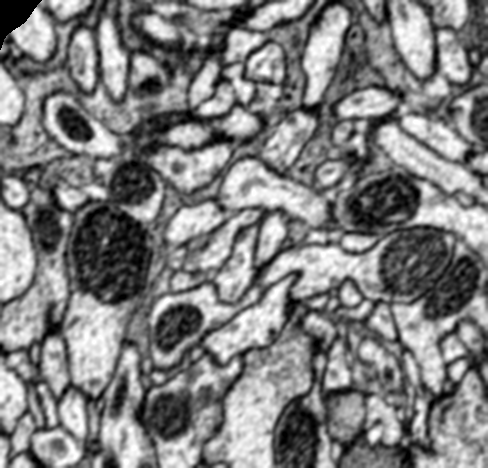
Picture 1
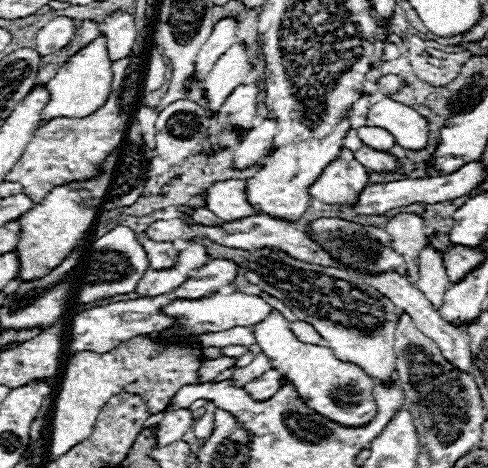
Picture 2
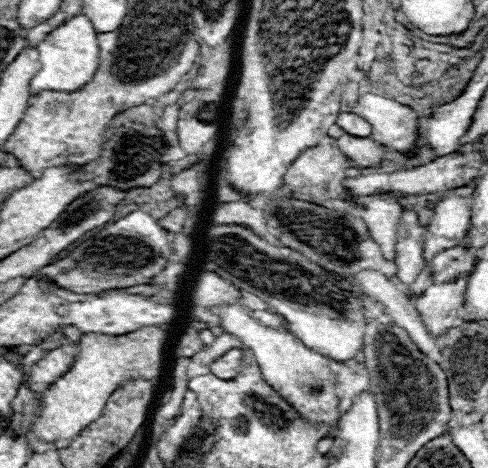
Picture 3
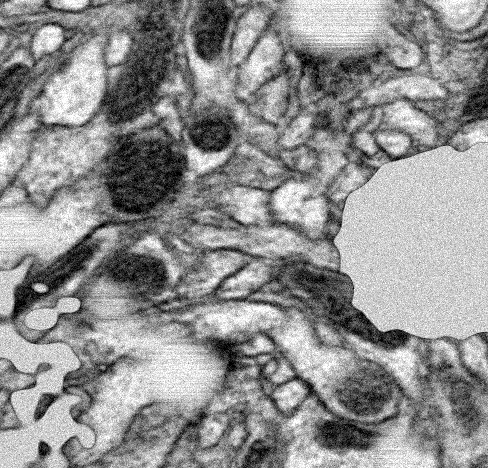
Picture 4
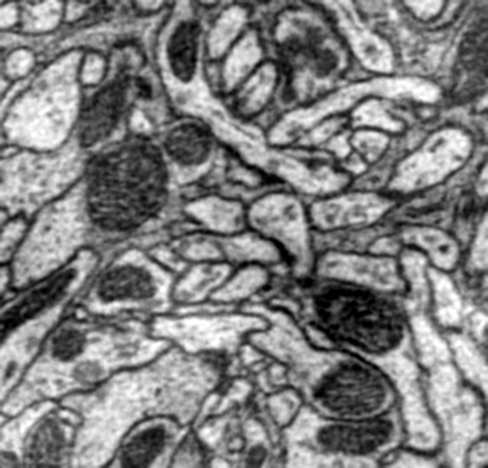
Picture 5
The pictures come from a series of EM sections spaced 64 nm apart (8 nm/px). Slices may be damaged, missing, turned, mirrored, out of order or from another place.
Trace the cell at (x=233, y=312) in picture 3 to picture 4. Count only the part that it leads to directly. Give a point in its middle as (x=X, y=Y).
(x=328, y=370)

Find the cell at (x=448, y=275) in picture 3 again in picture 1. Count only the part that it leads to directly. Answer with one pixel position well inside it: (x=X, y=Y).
(x=373, y=101)

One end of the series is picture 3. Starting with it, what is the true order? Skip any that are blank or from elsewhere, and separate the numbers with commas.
3, 2, 4, 5, 1

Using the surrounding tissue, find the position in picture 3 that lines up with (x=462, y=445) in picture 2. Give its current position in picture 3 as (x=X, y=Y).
(x=425, y=435)

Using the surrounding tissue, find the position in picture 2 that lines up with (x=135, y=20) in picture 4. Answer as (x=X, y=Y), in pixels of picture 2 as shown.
(x=141, y=14)

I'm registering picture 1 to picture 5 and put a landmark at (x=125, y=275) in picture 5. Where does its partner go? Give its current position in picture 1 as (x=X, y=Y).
(x=171, y=327)

